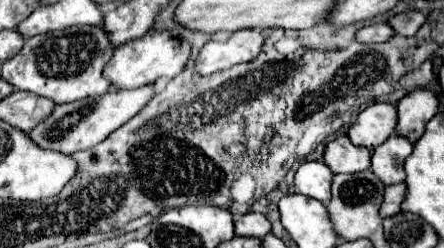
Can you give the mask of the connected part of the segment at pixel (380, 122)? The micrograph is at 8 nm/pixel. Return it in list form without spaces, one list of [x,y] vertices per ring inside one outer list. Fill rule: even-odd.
[[[374,103],[366,107],[358,119],[352,123],[348,137],[352,143],[360,147],[368,147],[370,151],[384,143],[396,129],[396,105],[390,103]]]

